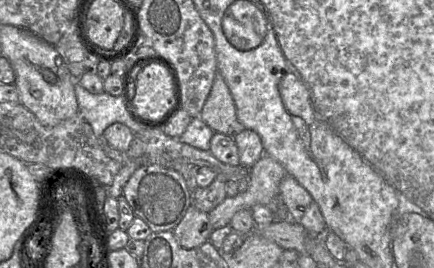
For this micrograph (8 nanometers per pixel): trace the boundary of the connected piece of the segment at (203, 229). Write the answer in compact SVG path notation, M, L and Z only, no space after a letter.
M191 204L182 220L172 231L180 246L193 249L209 241L213 229L208 213Z

